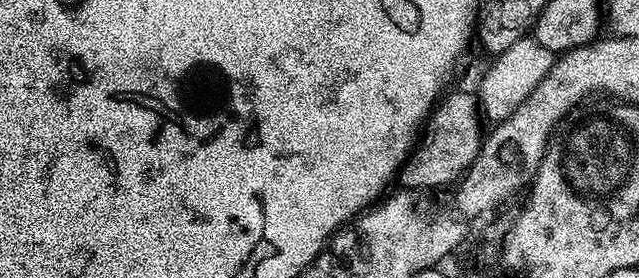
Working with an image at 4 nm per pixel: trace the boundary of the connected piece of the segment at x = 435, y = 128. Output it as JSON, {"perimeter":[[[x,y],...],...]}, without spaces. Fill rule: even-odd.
{"perimeter":[[[449,92],[434,105],[434,111],[421,129],[414,151],[407,156],[406,163],[396,177],[403,189],[419,190],[418,188],[442,188],[450,183],[453,185],[470,169],[482,149],[484,116],[475,93]]]}

